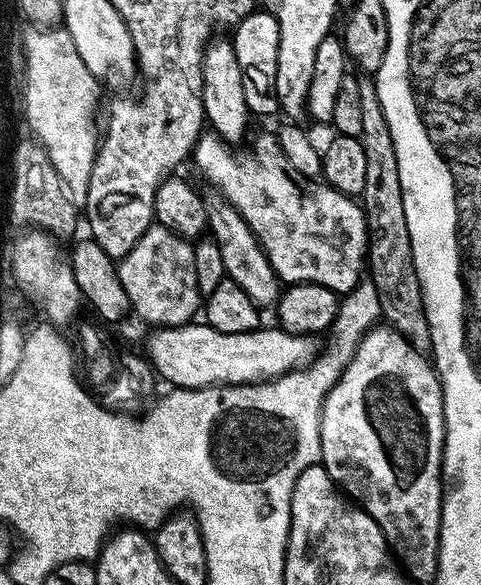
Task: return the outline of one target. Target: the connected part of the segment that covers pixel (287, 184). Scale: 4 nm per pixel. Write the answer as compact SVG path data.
M204 133L195 141L195 167L212 183L214 190L241 213L259 239L275 274L284 284L316 283L336 293L352 291L364 278L367 267L367 226L363 208L352 196L343 195L319 181L296 175L274 134L259 135L251 151L232 149L221 136Z

